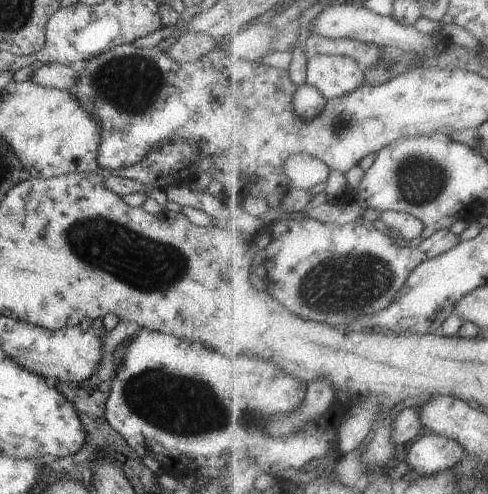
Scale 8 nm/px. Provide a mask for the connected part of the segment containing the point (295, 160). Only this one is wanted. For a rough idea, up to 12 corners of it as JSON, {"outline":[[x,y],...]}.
{"outline":[[310,153],[290,157],[291,186],[310,190],[333,169]]}

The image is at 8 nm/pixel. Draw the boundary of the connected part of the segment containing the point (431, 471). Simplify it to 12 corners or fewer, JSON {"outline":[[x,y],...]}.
{"outline":[[427,434],[406,464],[419,476],[456,468],[467,457],[457,440]]}

